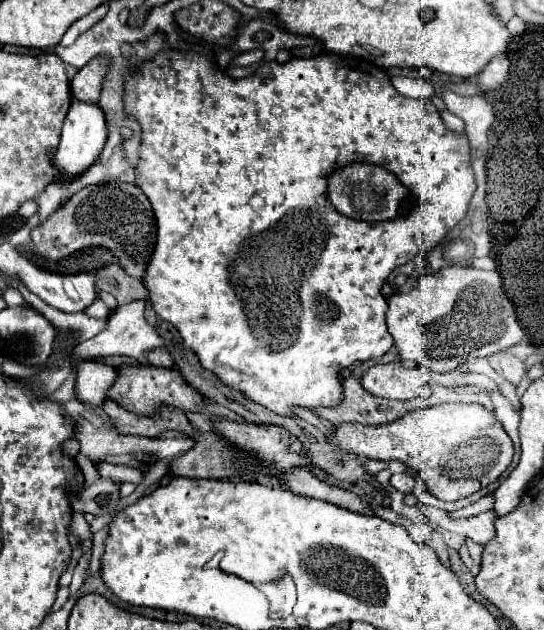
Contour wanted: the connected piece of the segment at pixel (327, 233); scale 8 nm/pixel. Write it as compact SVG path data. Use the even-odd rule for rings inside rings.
M164 51L160 55L156 55L154 61L150 63L144 63L140 67L140 71L132 77L128 77L128 85L126 85L126 95L124 95L124 103L126 103L126 111L130 115L134 115L140 125L142 125L142 147L140 147L140 159L138 159L138 165L136 165L136 173L138 173L138 187L144 191L144 195L150 199L152 203L152 209L154 209L154 215L156 215L156 223L158 223L158 237L156 237L156 251L150 259L150 265L146 269L146 277L144 277L144 285L146 289L150 291L150 301L152 301L152 307L154 311L158 313L158 317L170 321L182 335L184 339L184 345L188 345L190 349L196 351L202 367L214 371L222 383L234 387L234 389L240 389L248 399L264 405L266 409L274 411L274 413L280 413L280 415L294 415L294 407L296 405L302 405L302 407L332 407L332 405L338 405L342 401L342 383L340 383L340 377L338 377L338 371L340 369L346 369L348 365L352 365L354 361L364 361L364 359L378 359L382 357L390 347L392 347L392 335L388 333L386 329L386 309L388 309L388 303L386 299L382 297L380 289L386 281L386 277L400 265L412 261L418 253L424 253L424 251L432 251L444 237L446 233L466 215L468 211L468 203L470 203L470 197L474 195L476 191L476 183L474 183L474 173L472 173L472 167L470 167L470 147L468 147L468 139L464 135L458 135L458 133L452 133L444 127L442 119L440 119L440 113L438 109L434 107L434 103L430 99L410 99L410 97L404 97L400 95L392 83L390 83L390 77L386 75L384 69L378 69L378 67L372 67L368 65L366 61L360 61L360 59L354 59L354 57L340 57L340 55L332 55L332 53L320 53L320 55L314 55L314 57L298 57L298 59L290 59L286 63L278 63L278 61L270 61L270 63L262 63L252 75L244 77L244 79L230 79L228 75L224 75L222 71L214 69L214 65L210 63L208 57L204 55L196 55L192 51L184 53L184 51ZM356 155L360 161L368 161L370 165L384 165L386 169L392 169L392 173L396 173L396 177L400 177L400 183L404 187L408 187L411 194L417 199L418 204L414 207L408 215L402 217L396 217L390 221L381 221L371 223L368 221L356 221L356 219L350 219L350 217L342 217L336 209L332 209L332 203L328 201L326 193L328 193L328 177L332 175L334 169L338 167L344 167L344 165L352 165L356 163Z

